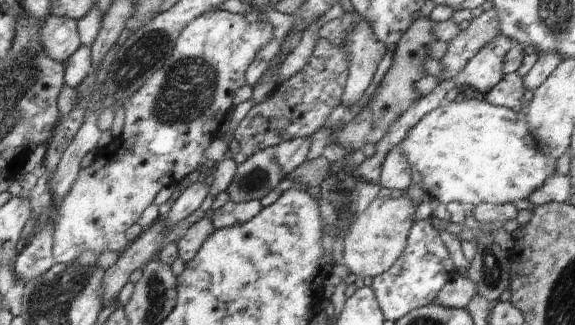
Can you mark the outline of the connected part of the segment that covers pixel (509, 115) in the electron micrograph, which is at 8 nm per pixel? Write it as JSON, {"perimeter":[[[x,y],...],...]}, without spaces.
{"perimeter":[[[463,100],[463,102],[447,102],[447,104],[441,104],[437,106],[435,110],[427,112],[413,128],[409,128],[407,136],[397,144],[401,146],[401,154],[407,162],[407,170],[409,170],[409,178],[411,178],[411,184],[417,184],[423,192],[427,192],[431,196],[431,200],[447,206],[451,202],[457,202],[461,206],[477,206],[477,204],[511,204],[517,202],[517,200],[525,200],[533,190],[537,190],[539,186],[543,186],[545,178],[549,176],[555,176],[555,160],[553,158],[547,158],[545,154],[541,154],[535,146],[533,146],[533,140],[529,138],[529,132],[527,132],[527,124],[525,124],[525,112],[513,112],[513,110],[507,110],[507,108],[499,108],[499,106],[491,106],[487,104],[485,100]]]}

